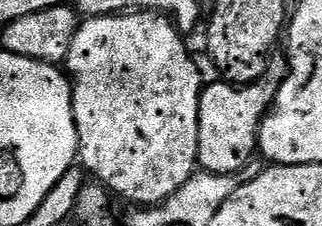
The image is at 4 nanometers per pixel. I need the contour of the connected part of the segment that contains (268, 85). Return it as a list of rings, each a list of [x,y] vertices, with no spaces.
[[[270,64],[254,82],[234,84],[224,80],[216,80],[204,87],[199,100],[199,152],[197,153],[197,165],[206,174],[222,174],[224,176],[240,175],[242,168],[247,163],[254,161],[258,153],[257,137],[261,135],[261,121],[273,107],[277,100],[277,93],[285,78],[289,74],[288,65]]]

